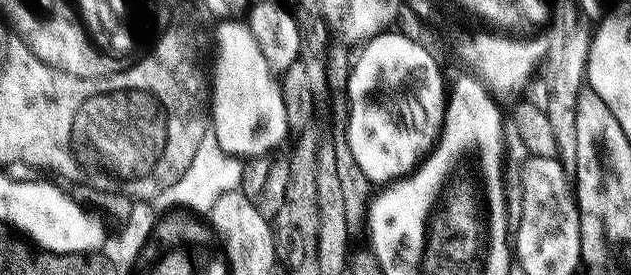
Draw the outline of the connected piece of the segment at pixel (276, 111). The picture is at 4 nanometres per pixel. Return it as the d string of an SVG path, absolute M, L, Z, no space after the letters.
M239 18L224 19L222 23L219 24L219 26L216 27L213 32L213 44L216 49L219 47L219 53L216 54L215 52L213 56L213 62L215 58L215 76L213 72L213 79L209 84L209 124L213 129L213 140L215 136L216 142L219 143L216 144L218 149L220 151L226 152L228 156L237 156L240 158L248 158L247 156L263 156L267 151L270 150L271 147L274 146L274 144L281 143L286 134L289 134L287 119L285 118L285 106L283 105L283 93L276 88L276 85L274 88L270 80L272 77L270 76L269 70L265 65L263 56L260 54L259 47L253 38L250 27L248 27L248 25Z

